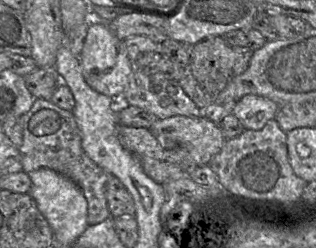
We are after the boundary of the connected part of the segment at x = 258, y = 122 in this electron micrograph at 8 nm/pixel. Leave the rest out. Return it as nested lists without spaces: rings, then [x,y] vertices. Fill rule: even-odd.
[[[253,94],[244,95],[231,105],[234,114],[246,130],[260,130],[273,119],[279,109],[274,101]]]

